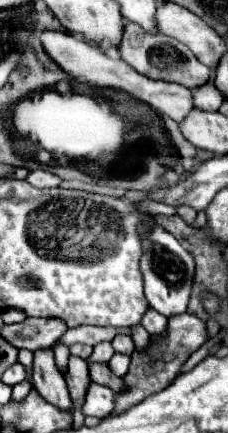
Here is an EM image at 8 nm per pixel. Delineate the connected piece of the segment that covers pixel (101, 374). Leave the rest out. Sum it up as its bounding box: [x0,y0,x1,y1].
[89,363,123,391]

